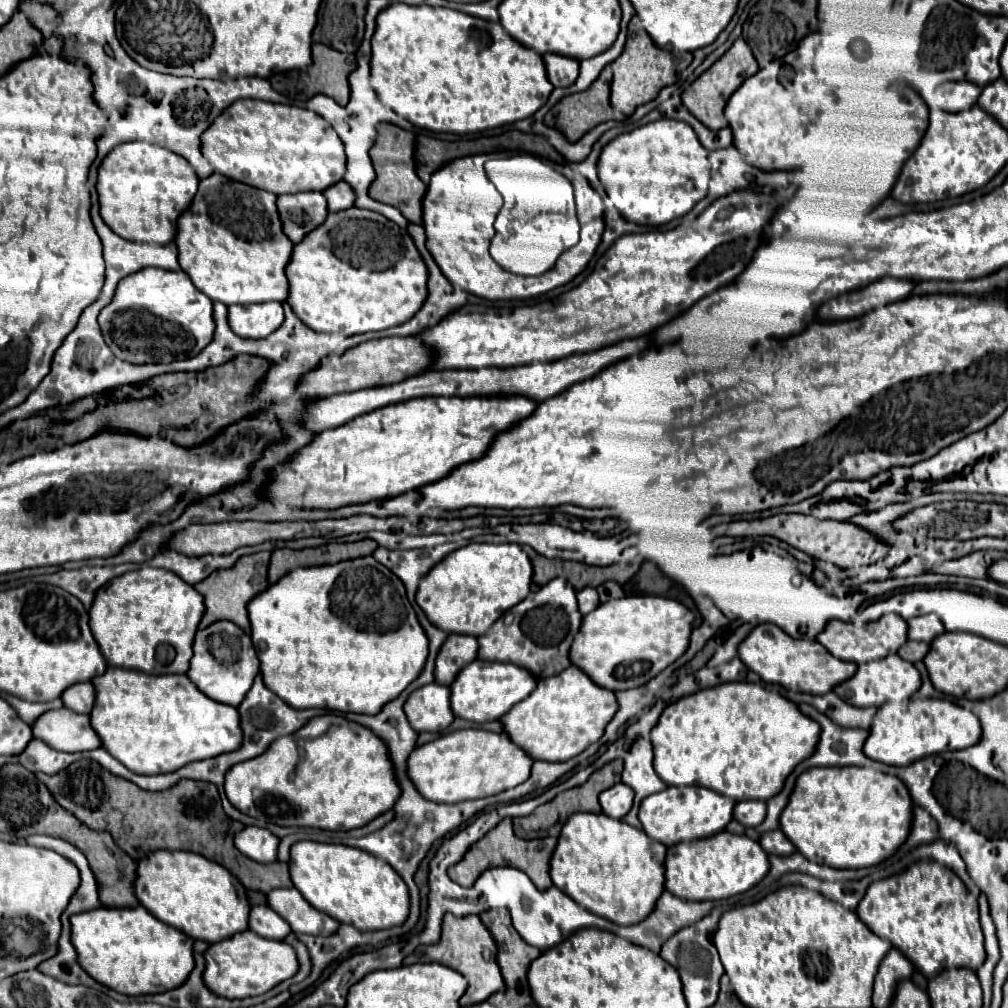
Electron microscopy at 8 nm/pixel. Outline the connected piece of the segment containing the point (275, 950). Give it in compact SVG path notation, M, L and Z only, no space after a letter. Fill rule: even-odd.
M244 930L234 934L232 938L210 944L208 950L204 952L204 960L206 960L206 970L202 974L204 984L208 986L210 992L224 998L260 996L298 972L298 958L292 946L288 946L282 940L262 938L252 930ZM234 994L244 994L244 996L234 996Z

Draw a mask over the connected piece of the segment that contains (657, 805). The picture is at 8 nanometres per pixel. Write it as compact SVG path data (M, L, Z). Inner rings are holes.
M674 786L644 798L638 810L638 820L642 822L644 832L652 840L662 842L664 846L674 846L680 842L708 838L712 834L722 832L732 820L734 804L736 802L732 798L716 794L714 790L702 786Z

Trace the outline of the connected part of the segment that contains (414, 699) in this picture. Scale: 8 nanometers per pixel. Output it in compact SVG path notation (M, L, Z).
M428 684L414 690L406 704L404 714L416 732L442 732L452 724L452 710L448 710L448 688Z

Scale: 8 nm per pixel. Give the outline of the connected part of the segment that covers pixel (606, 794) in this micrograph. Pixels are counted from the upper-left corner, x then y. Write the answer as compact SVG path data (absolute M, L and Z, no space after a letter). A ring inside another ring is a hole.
M616 784L600 794L602 812L616 820L628 814L628 810L632 808L632 800L634 800L634 792L626 784Z

